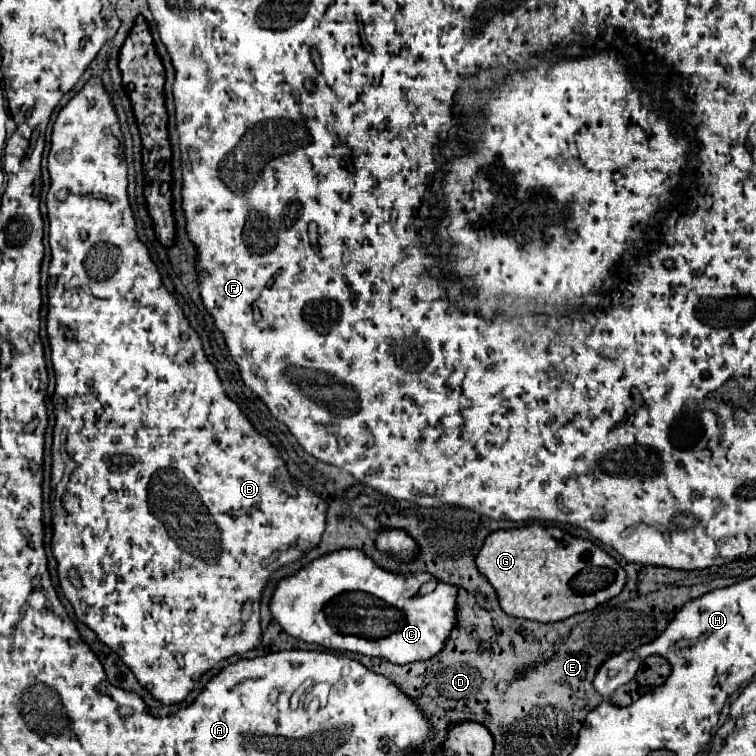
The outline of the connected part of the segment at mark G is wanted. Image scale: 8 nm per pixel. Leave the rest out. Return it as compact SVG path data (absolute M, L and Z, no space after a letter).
M542 525L490 533L476 555L476 567L494 587L506 615L538 623L590 611L618 595L626 583L624 569L600 547L568 533L562 539L554 527Z

